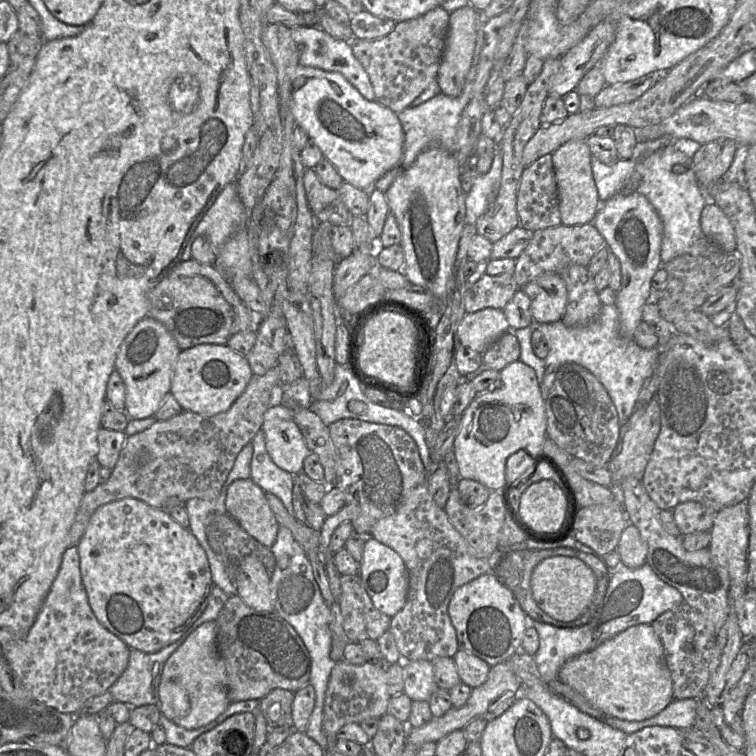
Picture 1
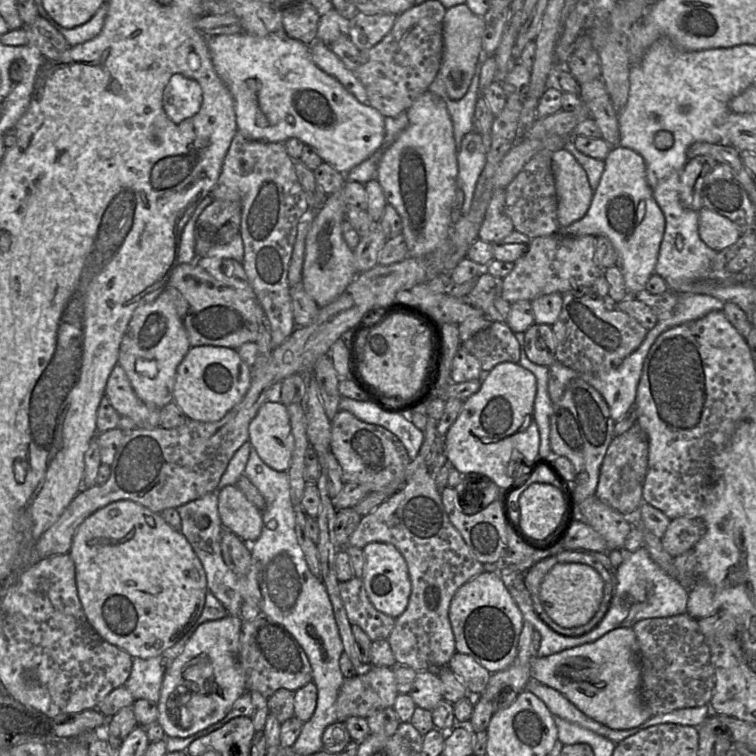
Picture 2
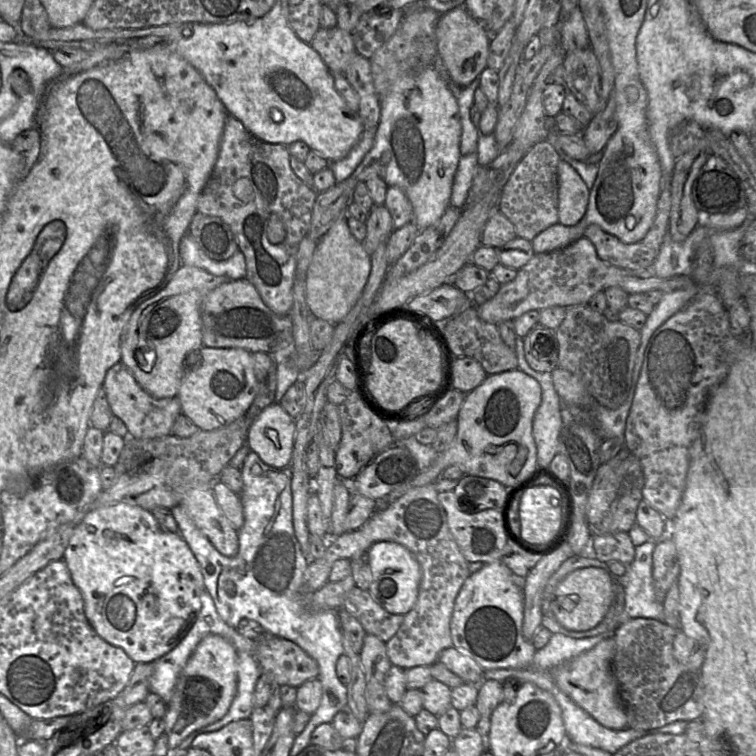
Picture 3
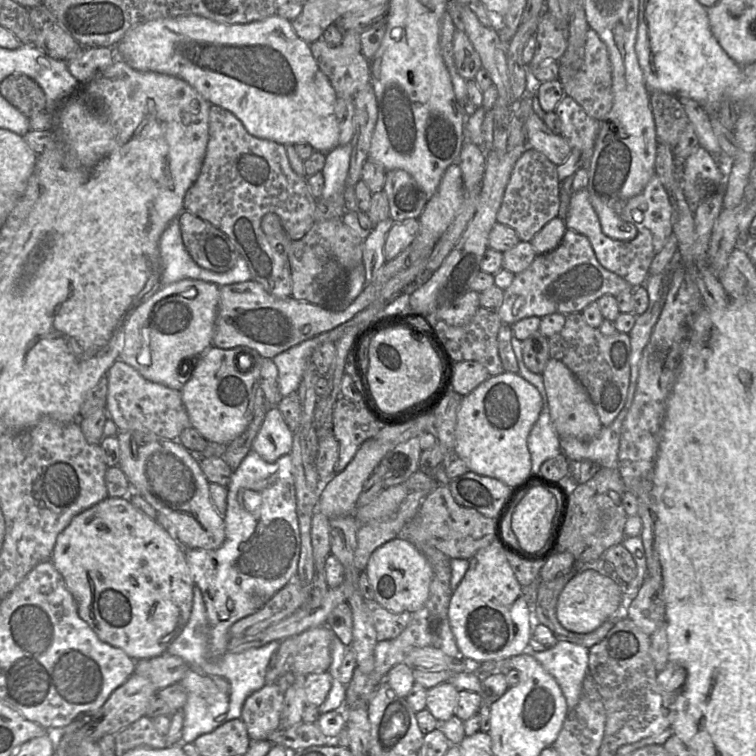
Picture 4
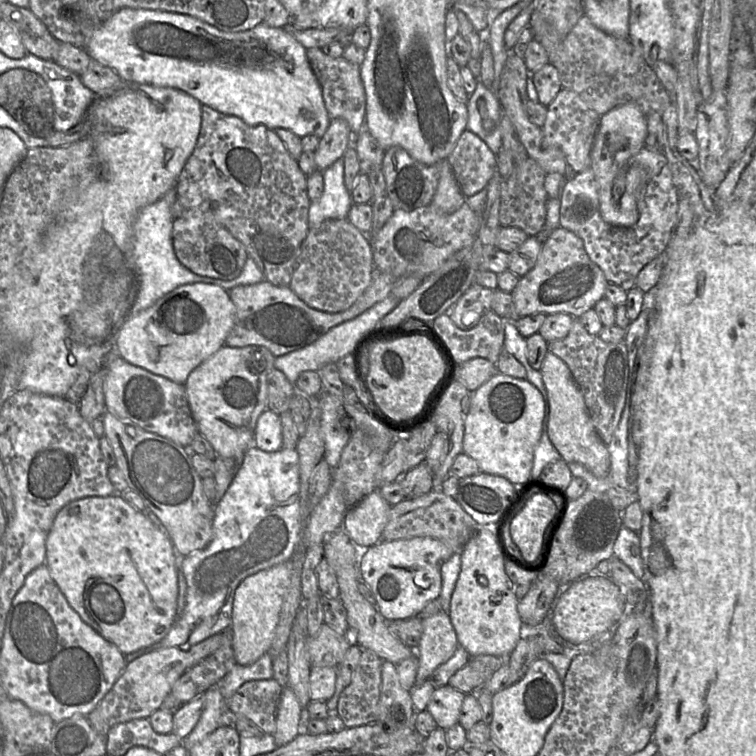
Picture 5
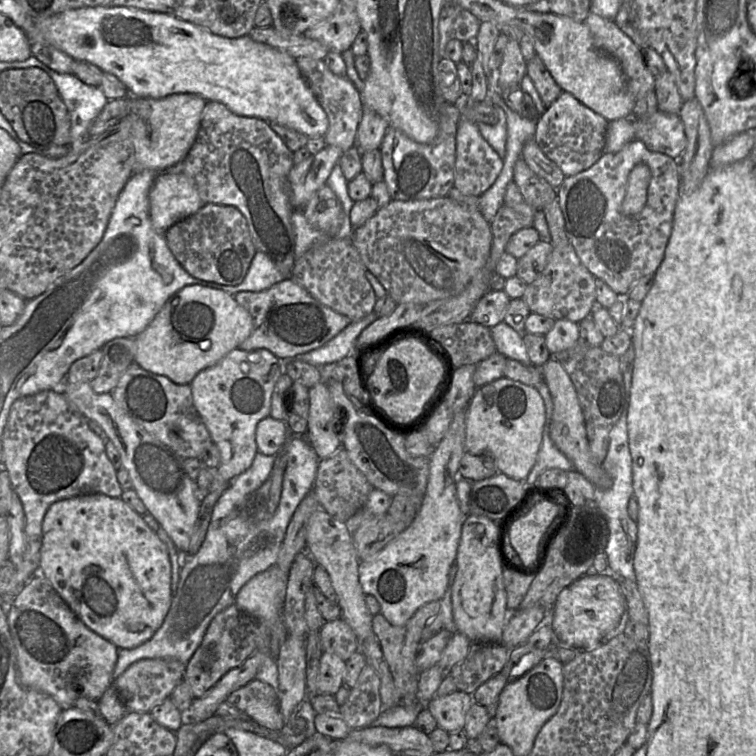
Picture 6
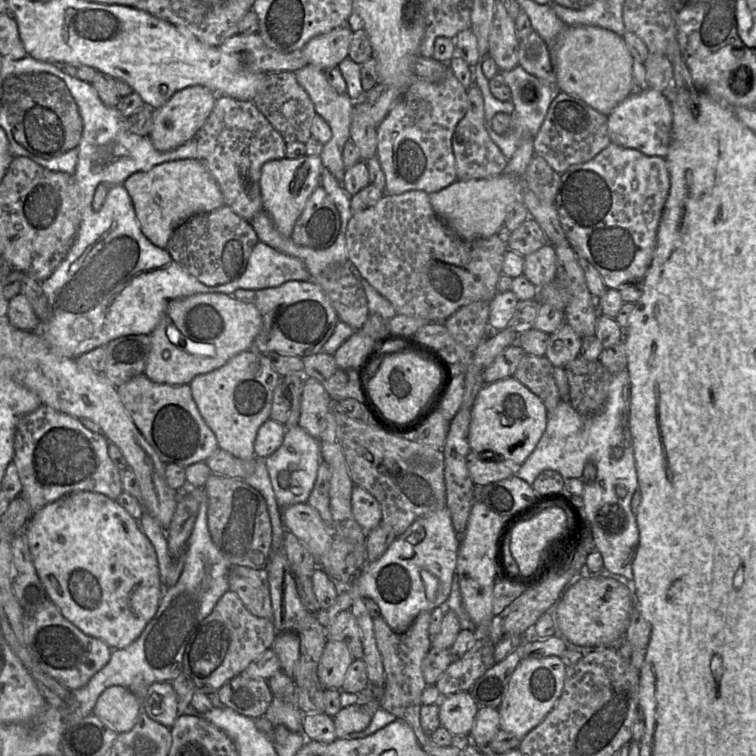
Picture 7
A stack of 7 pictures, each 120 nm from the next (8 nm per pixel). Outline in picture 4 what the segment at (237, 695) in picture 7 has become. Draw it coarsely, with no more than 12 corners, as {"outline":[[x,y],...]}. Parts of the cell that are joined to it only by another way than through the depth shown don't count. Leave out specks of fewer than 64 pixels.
{"outline":[[264,685],[245,700],[240,719],[251,740],[280,726],[284,692]]}

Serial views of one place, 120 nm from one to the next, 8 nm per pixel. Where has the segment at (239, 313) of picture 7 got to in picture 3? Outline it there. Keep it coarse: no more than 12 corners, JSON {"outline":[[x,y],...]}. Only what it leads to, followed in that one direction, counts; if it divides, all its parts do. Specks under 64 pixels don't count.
{"outline":[[183,265],[132,312],[121,362],[176,397],[202,344],[200,306],[230,280]]}

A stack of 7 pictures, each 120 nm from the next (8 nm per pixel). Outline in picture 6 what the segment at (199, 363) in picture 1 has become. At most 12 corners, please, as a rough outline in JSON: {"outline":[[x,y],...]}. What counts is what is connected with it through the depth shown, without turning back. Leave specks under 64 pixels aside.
{"outline":[[230,351],[190,383],[220,451],[210,487],[252,464],[283,361]]}

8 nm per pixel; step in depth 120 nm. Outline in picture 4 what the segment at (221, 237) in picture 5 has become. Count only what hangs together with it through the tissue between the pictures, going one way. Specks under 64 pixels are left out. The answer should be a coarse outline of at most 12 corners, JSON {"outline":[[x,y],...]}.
{"outline":[[185,209],[178,220],[196,264],[216,273],[240,254],[224,232]]}

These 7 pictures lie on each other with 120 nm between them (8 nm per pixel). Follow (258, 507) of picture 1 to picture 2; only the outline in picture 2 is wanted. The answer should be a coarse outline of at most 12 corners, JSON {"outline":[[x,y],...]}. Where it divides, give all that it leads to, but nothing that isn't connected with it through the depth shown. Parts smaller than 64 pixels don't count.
{"outline":[[236,485],[220,491],[224,528],[244,542],[263,529],[262,511]]}

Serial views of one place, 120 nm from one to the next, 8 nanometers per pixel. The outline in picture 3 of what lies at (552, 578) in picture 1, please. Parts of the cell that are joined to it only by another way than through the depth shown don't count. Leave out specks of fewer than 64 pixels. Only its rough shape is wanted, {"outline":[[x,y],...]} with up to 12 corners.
{"outline":[[598,567],[568,574],[551,610],[570,631],[596,627],[615,597]]}

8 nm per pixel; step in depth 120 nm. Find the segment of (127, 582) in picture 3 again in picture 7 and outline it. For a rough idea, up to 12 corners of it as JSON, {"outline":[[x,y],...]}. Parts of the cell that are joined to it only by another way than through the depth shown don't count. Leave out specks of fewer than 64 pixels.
{"outline":[[77,491],[23,530],[49,599],[111,649],[163,593],[116,500]]}

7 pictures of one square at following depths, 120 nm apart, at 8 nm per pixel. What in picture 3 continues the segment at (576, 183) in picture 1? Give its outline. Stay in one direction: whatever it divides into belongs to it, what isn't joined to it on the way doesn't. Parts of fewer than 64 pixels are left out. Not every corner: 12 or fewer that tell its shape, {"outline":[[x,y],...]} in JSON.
{"outline":[[566,160],[558,163],[558,219],[576,225],[590,189]]}

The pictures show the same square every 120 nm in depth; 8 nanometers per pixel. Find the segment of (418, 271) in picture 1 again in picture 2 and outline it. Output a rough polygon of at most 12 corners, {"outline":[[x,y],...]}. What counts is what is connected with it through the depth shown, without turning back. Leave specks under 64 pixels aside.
{"outline":[[429,90],[377,169],[409,257],[449,237],[458,162]]}

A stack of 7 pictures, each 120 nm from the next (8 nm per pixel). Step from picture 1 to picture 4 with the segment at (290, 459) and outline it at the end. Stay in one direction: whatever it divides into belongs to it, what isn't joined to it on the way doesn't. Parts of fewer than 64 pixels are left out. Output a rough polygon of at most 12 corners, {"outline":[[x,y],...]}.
{"outline":[[278,407],[265,414],[252,450],[273,463],[292,450]]}

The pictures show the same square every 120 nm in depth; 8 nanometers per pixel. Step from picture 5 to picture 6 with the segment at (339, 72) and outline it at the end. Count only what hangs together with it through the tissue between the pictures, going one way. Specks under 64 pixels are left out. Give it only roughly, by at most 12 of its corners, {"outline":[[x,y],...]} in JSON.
{"outline":[[302,57],[302,77],[328,116],[325,143],[356,147],[360,92],[324,60]]}

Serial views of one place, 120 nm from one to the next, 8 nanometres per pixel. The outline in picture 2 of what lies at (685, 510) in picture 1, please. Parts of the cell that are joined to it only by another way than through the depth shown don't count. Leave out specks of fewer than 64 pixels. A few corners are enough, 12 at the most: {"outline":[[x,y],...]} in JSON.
{"outline":[[679,517],[661,538],[673,558],[705,531],[700,518]]}

